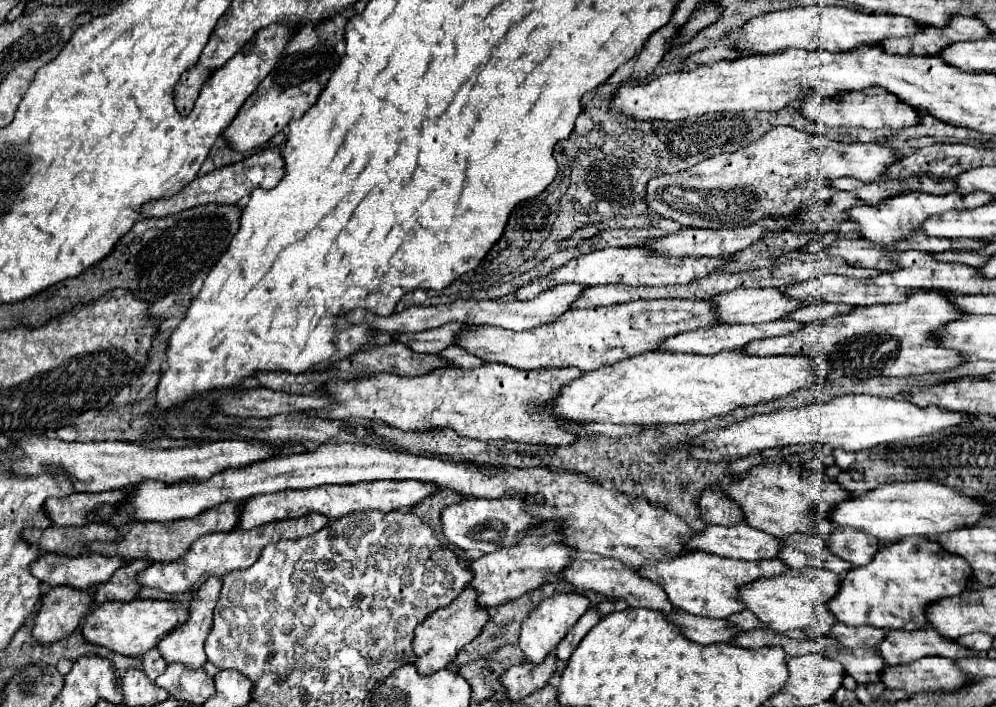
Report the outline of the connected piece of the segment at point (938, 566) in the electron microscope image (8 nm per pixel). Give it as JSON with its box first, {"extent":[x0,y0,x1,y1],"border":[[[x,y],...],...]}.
{"extent":[828,538,972,632],"border":[[[904,538],[904,542],[884,546],[884,550],[880,550],[880,554],[876,554],[874,562],[870,562],[868,566],[850,570],[846,578],[842,580],[840,594],[832,598],[832,602],[828,604],[828,610],[838,622],[844,622],[848,626],[874,626],[874,628],[884,628],[884,630],[914,632],[928,624],[924,614],[930,604],[934,604],[940,598],[962,594],[964,590],[968,590],[970,580],[972,580],[972,568],[968,566],[964,558],[946,552],[938,542],[920,540],[920,538]]]}

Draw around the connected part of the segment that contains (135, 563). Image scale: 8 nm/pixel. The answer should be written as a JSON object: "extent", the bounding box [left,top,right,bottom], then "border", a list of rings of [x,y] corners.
{"extent":[96,558,152,604],"border":[[[142,558],[142,560],[130,560],[128,566],[116,570],[116,574],[112,574],[112,578],[106,584],[96,586],[96,602],[104,604],[104,602],[132,602],[138,592],[140,592],[140,584],[136,580],[138,572],[146,570],[152,564],[152,560]]]}

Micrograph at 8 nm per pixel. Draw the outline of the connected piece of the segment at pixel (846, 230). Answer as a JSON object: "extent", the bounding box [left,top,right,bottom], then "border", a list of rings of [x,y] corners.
{"extent":[828,222,862,244],"border":[[[844,222],[844,226],[840,226],[838,232],[830,232],[828,234],[828,244],[838,240],[838,238],[848,238],[848,240],[858,240],[862,238],[860,236],[860,226],[858,224],[852,224],[852,222]]]}

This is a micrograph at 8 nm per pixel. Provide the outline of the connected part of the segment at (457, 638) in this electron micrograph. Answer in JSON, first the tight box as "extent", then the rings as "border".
{"extent":[412,586,490,674],"border":[[[470,586],[450,606],[430,614],[430,618],[416,628],[416,636],[412,640],[414,652],[418,656],[416,668],[420,670],[420,674],[432,674],[438,672],[440,668],[446,668],[466,644],[480,636],[488,620],[490,620],[488,610],[478,604],[478,592]]]}

